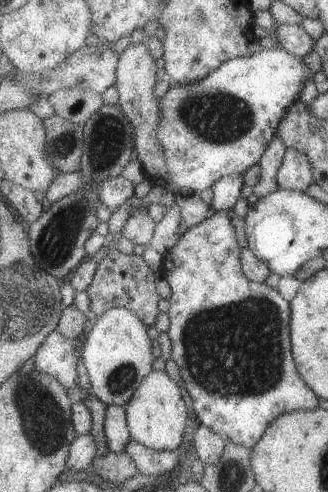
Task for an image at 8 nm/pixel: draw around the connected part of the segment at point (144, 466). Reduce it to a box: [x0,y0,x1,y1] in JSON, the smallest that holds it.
[126,439,180,476]

